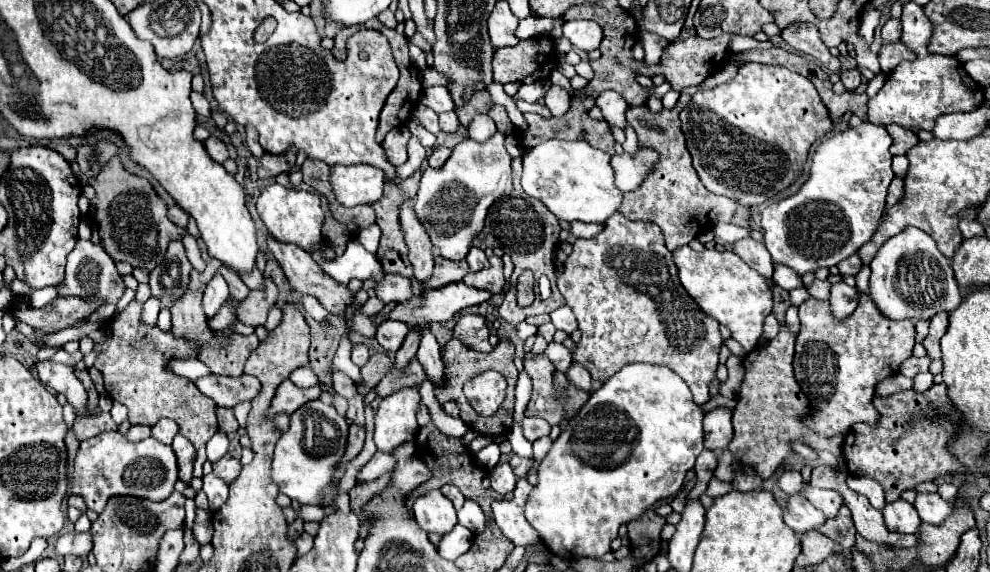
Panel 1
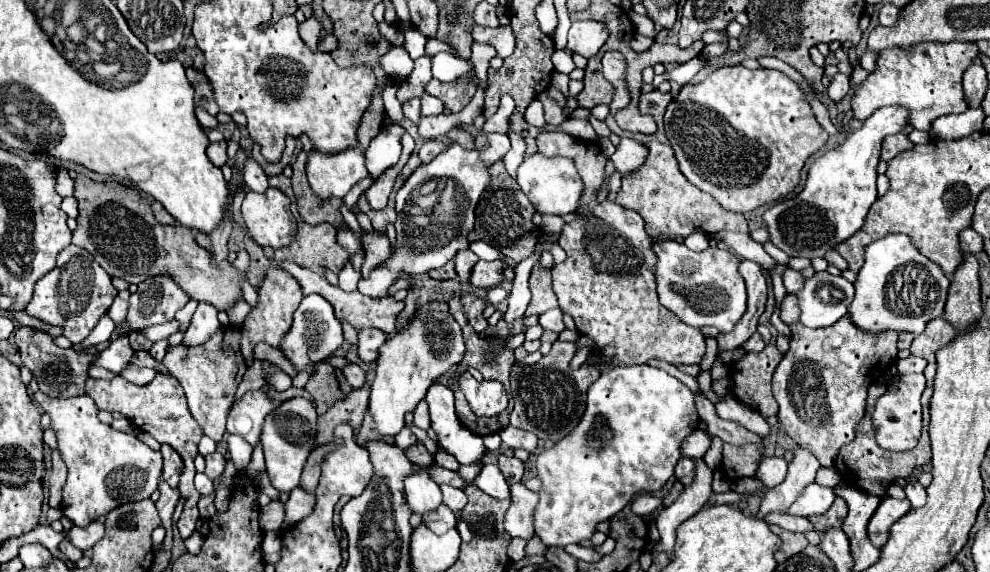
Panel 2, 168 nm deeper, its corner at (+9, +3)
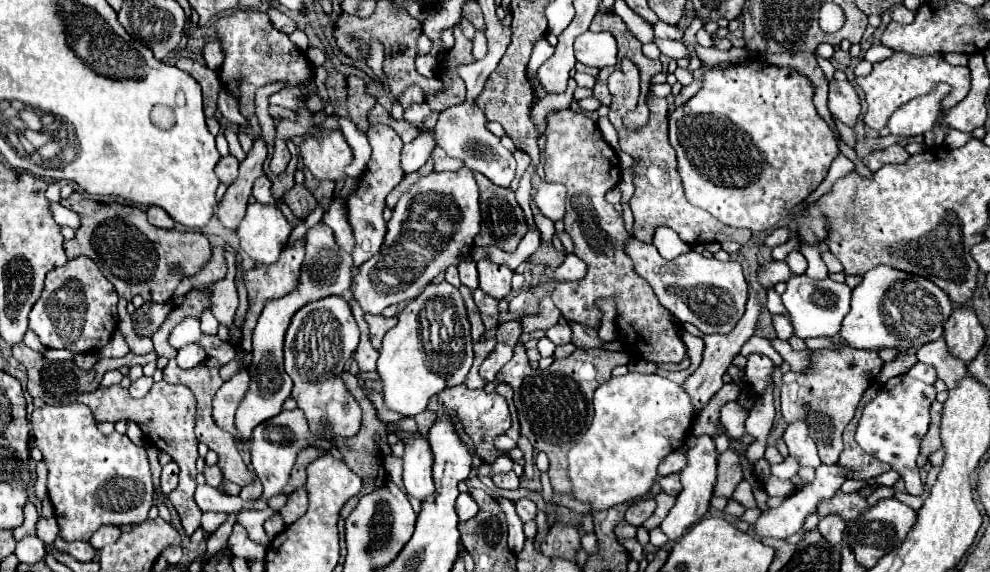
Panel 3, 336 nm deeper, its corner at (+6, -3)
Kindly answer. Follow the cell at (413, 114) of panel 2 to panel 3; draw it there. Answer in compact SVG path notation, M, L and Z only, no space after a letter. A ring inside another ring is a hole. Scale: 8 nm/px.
M411 86L411 88L407 88L407 90L403 92L403 98L399 98L399 102L401 102L401 106L403 106L405 110L409 110L413 104L425 102L425 96L423 96L423 92L421 92L419 86Z

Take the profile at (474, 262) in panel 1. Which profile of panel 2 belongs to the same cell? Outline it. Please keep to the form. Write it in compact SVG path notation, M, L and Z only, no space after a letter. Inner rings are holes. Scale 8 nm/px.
M462 250L462 252L458 252L458 254L456 254L454 262L456 262L456 272L458 272L458 278L460 278L462 282L468 282L470 272L472 272L474 264L478 262L478 256L476 256L472 250Z

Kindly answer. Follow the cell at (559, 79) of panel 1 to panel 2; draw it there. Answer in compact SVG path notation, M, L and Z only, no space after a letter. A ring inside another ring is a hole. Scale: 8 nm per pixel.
M534 154L520 164L518 184L538 212L558 214L558 216L576 210L578 200L580 200L582 190L584 190L584 184L580 182L580 176L576 172L572 160L568 160L568 158L546 158L542 154Z

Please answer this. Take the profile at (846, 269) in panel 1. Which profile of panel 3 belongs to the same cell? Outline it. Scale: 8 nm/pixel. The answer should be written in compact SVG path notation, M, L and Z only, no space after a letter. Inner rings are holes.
M823 248L821 258L823 258L823 262L825 262L825 266L827 266L829 272L841 272L841 270L843 270L843 266L839 264L839 260L837 260L837 258L827 250L827 248Z

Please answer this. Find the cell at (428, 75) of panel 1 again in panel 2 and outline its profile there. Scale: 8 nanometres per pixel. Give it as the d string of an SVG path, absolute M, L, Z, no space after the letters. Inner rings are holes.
M476 24L472 28L472 36L474 36L476 42L492 44L500 58L506 58L510 54L510 50L514 50L514 34L512 34L510 26L504 26L504 28L484 28L484 26Z

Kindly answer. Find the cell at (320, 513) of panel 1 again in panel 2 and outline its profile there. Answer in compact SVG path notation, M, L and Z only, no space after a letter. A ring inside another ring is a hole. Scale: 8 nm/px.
M270 502L264 508L260 508L260 528L264 532L278 532L284 522L284 504L282 502Z

